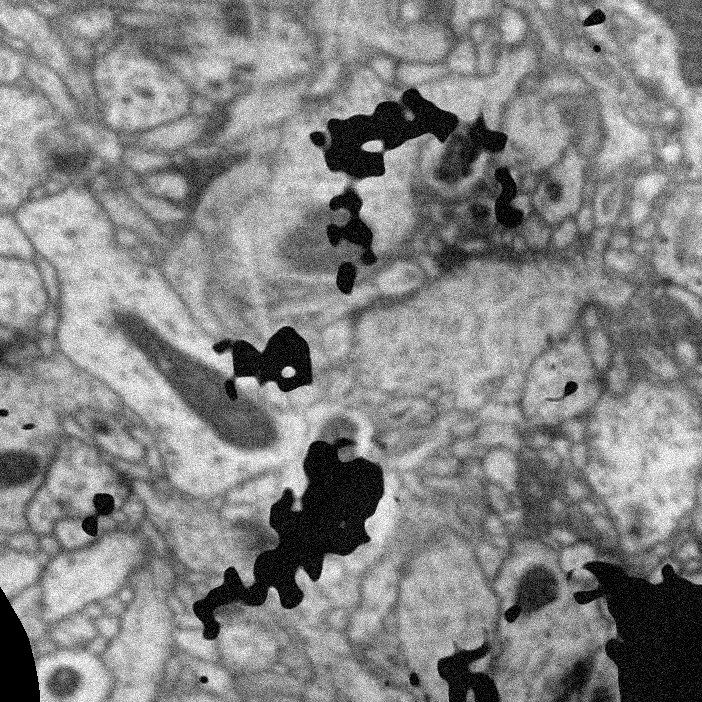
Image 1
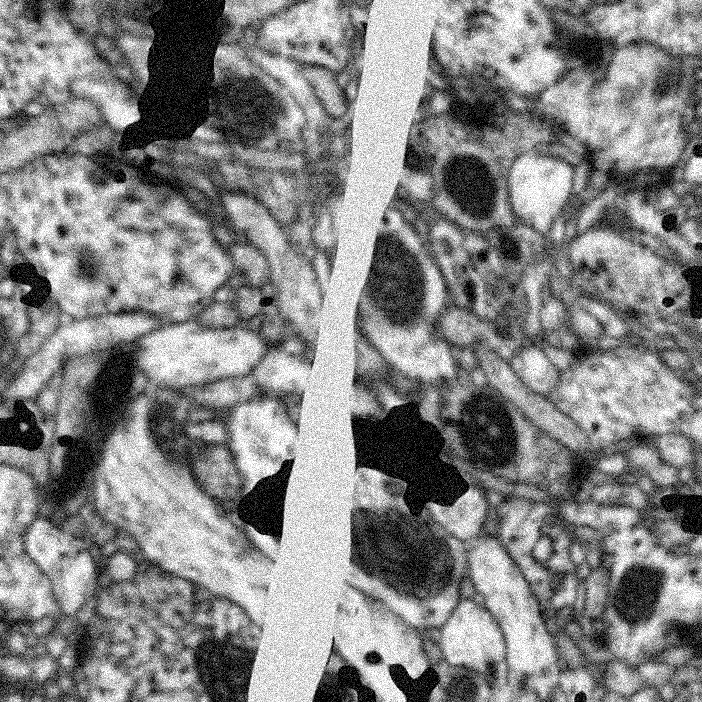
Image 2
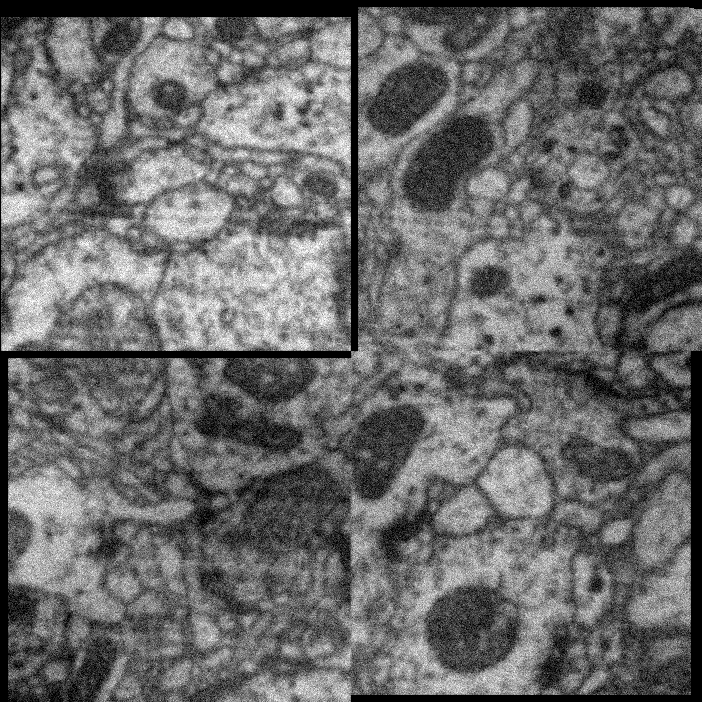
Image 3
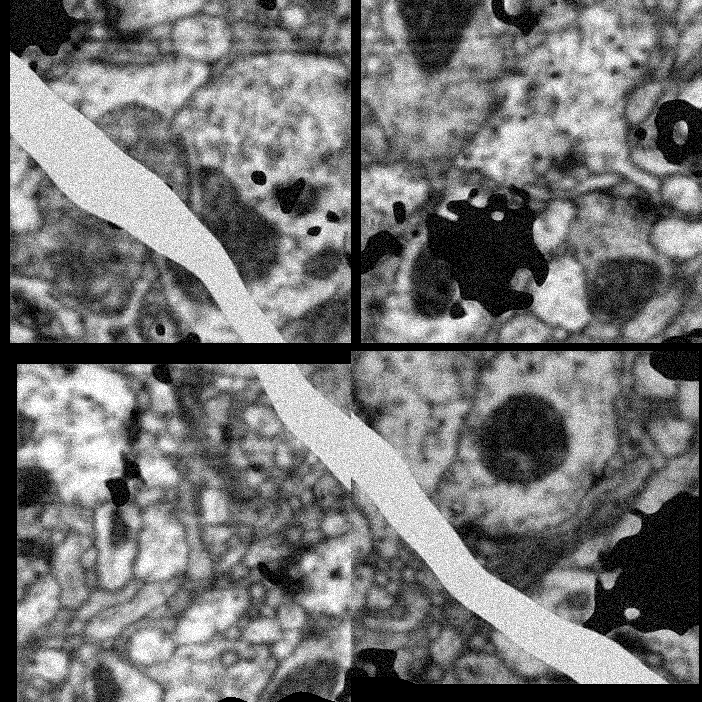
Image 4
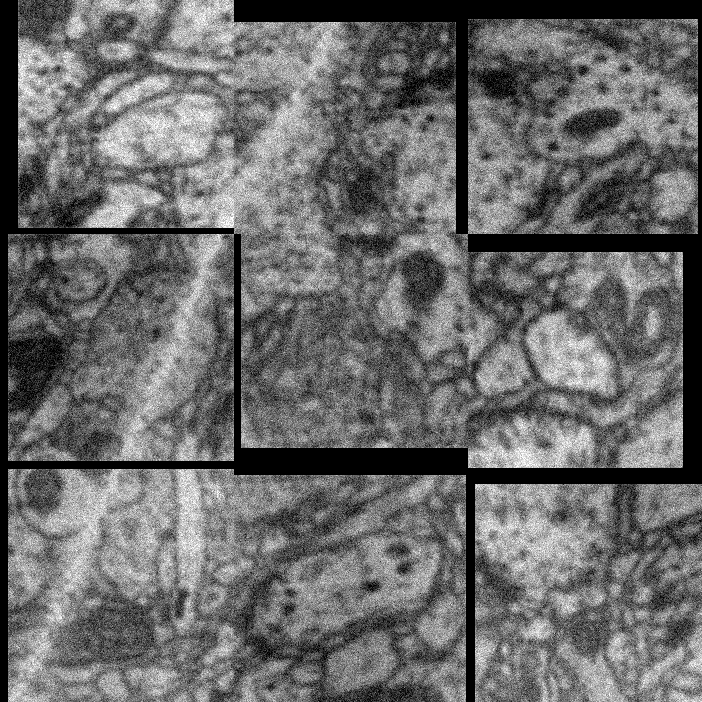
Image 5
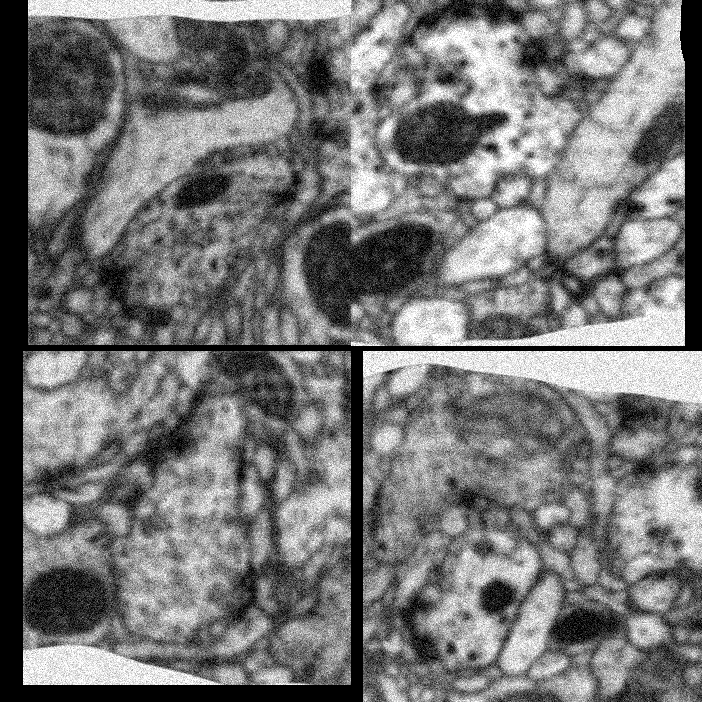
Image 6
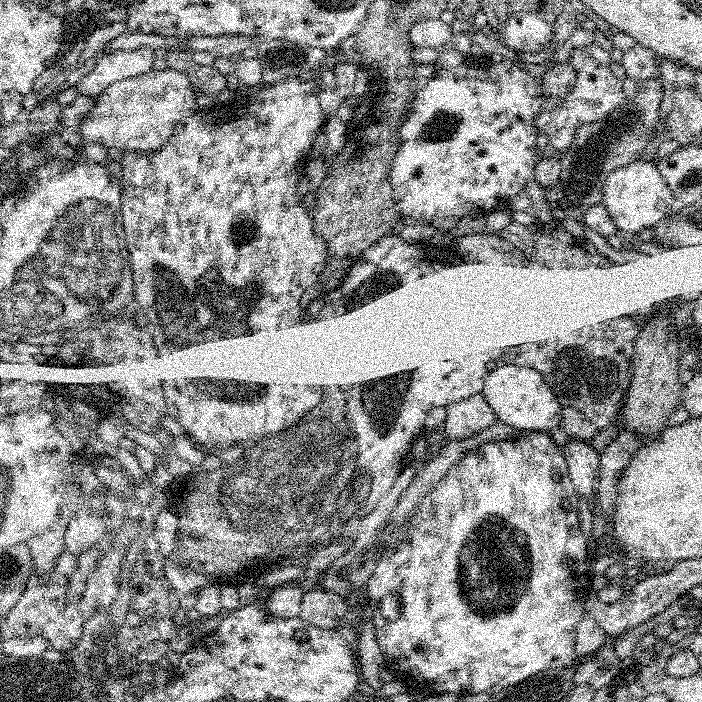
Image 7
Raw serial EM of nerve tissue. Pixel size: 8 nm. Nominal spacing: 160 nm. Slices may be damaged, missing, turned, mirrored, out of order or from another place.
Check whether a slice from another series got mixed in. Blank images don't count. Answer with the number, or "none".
1

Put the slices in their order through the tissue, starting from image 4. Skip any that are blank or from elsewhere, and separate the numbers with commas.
4, 3, 7, 5, 6, 2

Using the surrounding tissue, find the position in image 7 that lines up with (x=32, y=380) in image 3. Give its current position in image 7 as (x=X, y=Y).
(x=7, y=315)

